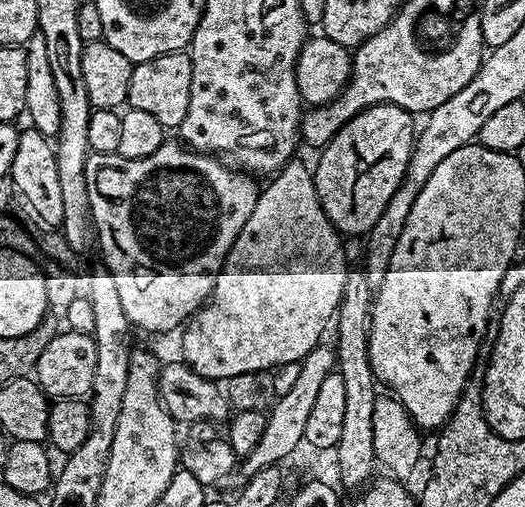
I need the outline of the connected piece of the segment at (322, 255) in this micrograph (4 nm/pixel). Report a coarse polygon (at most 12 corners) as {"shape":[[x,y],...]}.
{"shape":[[307,166],[260,188],[184,324],[214,381],[300,363],[334,322],[342,236]]}

